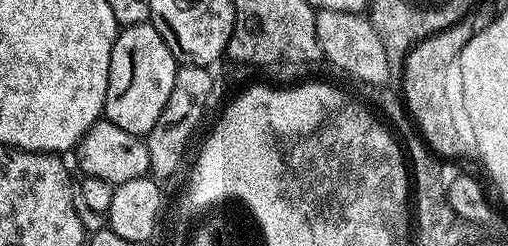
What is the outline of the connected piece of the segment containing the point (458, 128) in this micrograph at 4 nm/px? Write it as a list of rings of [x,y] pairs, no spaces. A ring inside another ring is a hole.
[[[464,18],[452,27],[436,32],[428,39],[421,41],[409,51],[404,61],[403,103],[420,136],[432,152],[441,157],[475,157],[477,155],[474,126],[470,126],[470,114],[466,114],[462,70],[460,69],[462,50],[466,42],[470,42],[470,38],[474,38],[478,30],[478,24],[470,19]]]

